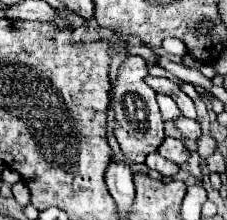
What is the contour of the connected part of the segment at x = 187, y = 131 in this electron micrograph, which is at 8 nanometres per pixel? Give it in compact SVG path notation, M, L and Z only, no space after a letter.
M181 116L181 118L175 118L173 124L175 124L175 128L179 130L179 134L181 134L183 140L193 140L193 142L199 140L201 128L199 128L199 124L197 124L195 120L189 120L189 118Z

